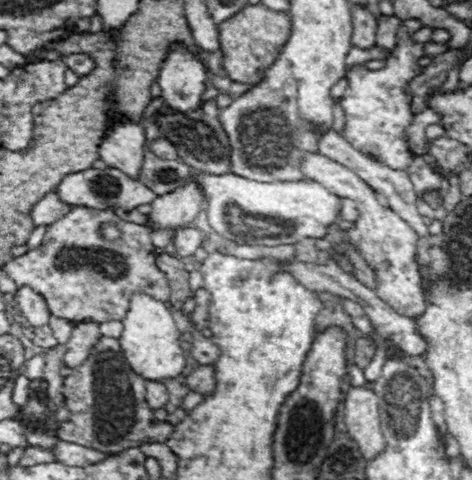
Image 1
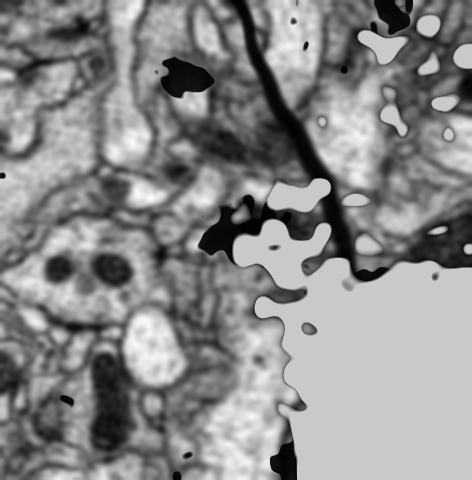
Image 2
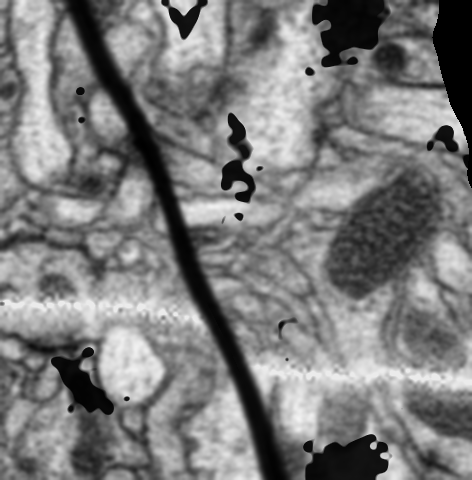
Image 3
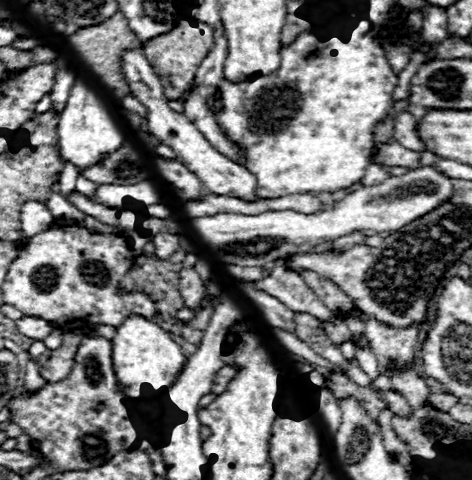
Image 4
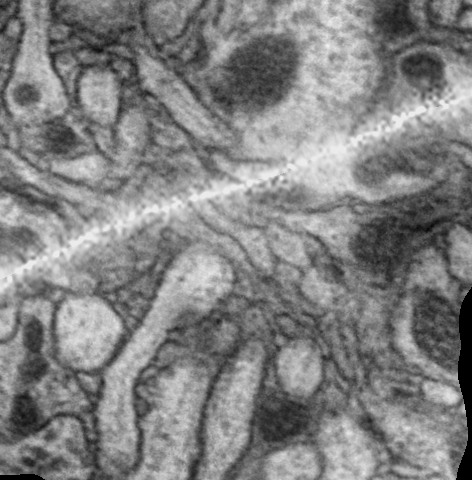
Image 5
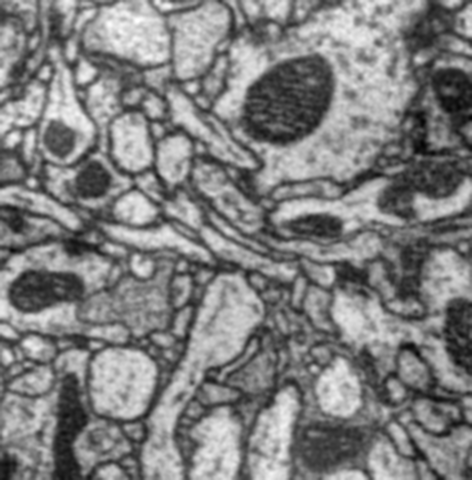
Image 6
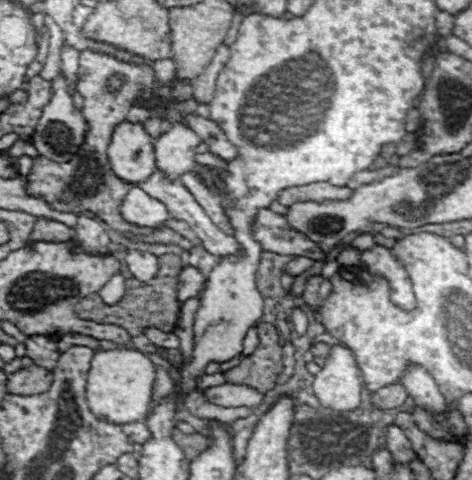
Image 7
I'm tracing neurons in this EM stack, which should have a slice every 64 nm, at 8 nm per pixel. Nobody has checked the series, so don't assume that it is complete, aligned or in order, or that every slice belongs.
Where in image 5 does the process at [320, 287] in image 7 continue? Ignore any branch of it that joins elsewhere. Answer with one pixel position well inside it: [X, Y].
[290, 277]

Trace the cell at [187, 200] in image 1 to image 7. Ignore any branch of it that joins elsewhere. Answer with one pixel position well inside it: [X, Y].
[176, 148]

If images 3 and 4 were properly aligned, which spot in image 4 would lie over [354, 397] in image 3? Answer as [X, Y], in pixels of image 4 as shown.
[366, 417]

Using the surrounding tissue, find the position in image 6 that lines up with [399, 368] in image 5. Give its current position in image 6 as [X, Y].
[438, 387]

